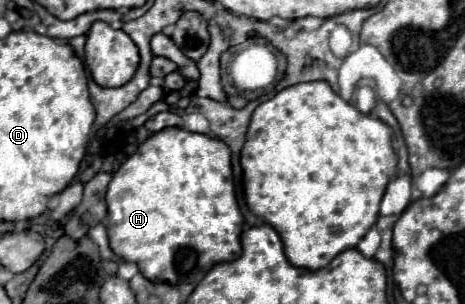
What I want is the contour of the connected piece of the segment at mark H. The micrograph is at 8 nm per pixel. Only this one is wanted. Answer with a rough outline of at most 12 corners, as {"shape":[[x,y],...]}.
{"shape":[[164,128],[108,184],[112,252],[198,284],[242,254],[230,148]]}

